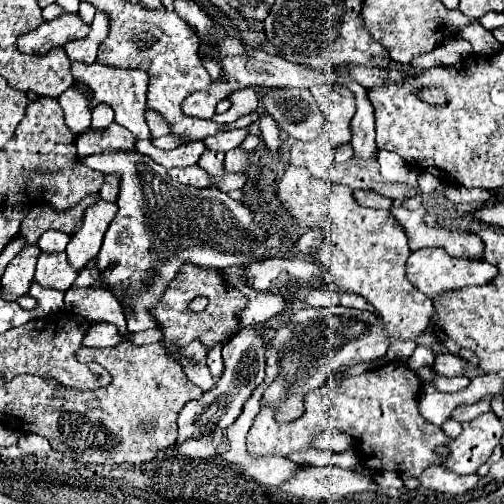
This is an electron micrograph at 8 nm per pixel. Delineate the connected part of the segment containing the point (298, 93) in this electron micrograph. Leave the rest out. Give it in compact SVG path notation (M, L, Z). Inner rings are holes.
M267 89L263 105L279 127L295 139L311 141L323 129L323 113L309 89Z

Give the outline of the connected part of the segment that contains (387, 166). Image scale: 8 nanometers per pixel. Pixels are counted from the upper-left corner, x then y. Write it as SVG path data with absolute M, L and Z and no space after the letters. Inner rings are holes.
M377 151L377 163L385 181L417 187L415 167L409 167L409 163L405 163L399 155L393 155L391 151Z

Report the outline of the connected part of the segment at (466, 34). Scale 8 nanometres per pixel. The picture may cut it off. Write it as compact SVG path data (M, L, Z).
M483 25L465 27L465 31L461 31L461 37L467 39L473 45L475 53L479 53L479 55L493 55L503 49L503 45L493 37L493 33L489 29L485 29Z

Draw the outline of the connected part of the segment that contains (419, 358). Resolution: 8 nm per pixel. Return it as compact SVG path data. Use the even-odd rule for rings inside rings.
M417 346L411 357L409 357L409 361L407 361L407 365L409 365L410 369L418 369L422 366L433 365L435 361L435 355L431 349L423 346Z

